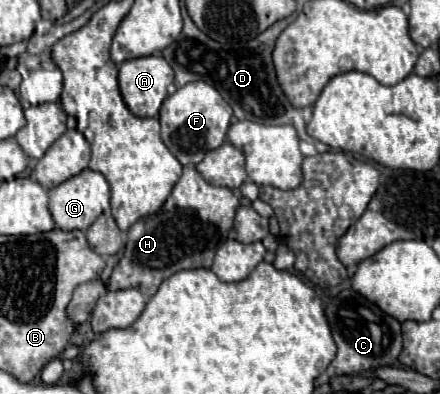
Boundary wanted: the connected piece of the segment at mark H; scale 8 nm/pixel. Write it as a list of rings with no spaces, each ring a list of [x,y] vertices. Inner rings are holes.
[[[193,165],[183,167],[181,179],[175,183],[169,199],[159,213],[139,219],[127,233],[127,245],[121,261],[113,269],[109,289],[135,287],[151,297],[163,279],[181,269],[211,267],[215,251],[229,237],[239,199],[227,187],[215,187],[201,179]]]

